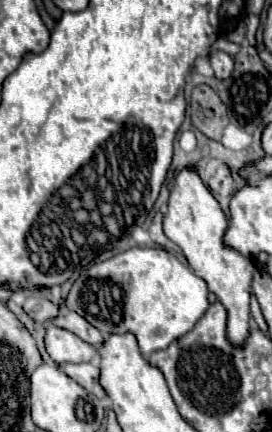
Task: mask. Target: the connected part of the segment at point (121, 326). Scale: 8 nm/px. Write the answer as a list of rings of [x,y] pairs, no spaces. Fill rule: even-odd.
[[[134,247],[124,253],[118,253],[102,263],[96,263],[88,267],[72,285],[64,305],[70,311],[76,311],[82,315],[90,325],[94,325],[104,335],[114,333],[132,333],[138,339],[140,353],[148,357],[152,351],[166,349],[172,341],[178,341],[182,335],[186,335],[196,321],[204,315],[208,309],[208,287],[206,281],[192,273],[190,267],[182,265],[174,255],[170,255],[164,249],[142,249]]]

